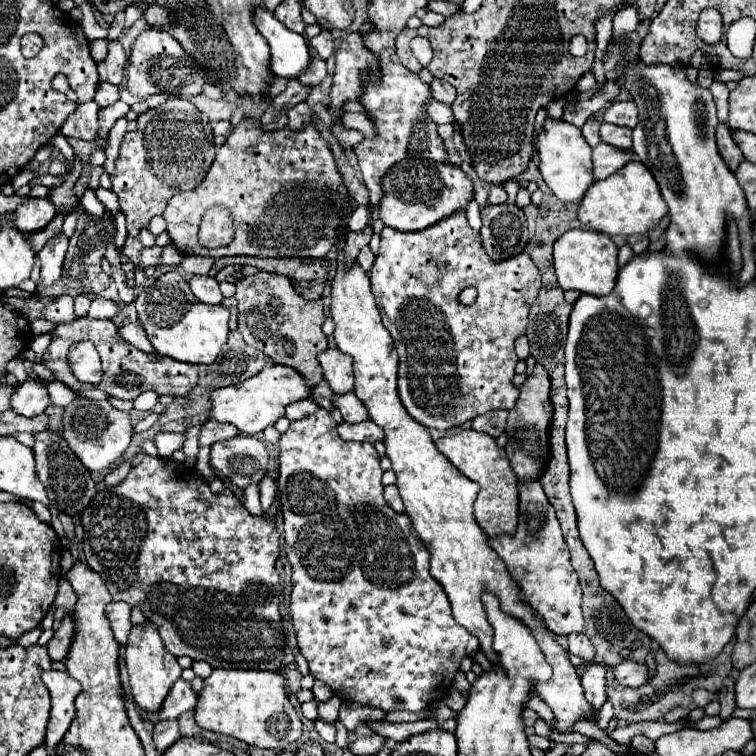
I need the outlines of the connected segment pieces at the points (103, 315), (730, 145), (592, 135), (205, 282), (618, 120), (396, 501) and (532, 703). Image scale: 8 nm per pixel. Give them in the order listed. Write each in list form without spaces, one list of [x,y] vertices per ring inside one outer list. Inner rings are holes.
[[[96,298],[88,310],[86,316],[96,318],[96,320],[106,320],[106,318],[114,318],[120,310],[120,304],[114,300],[106,300],[106,298]]]
[[[726,122],[718,124],[716,142],[718,142],[718,150],[720,150],[722,158],[726,160],[728,168],[734,172],[734,170],[738,168],[738,164],[744,160],[744,154],[742,154],[742,150],[734,144],[734,140],[732,140],[732,136],[730,136],[730,126],[728,126]],[[720,132],[724,132],[724,134],[720,134]]]
[[[590,116],[590,118],[586,120],[586,124],[582,126],[582,134],[584,134],[584,138],[588,140],[588,144],[590,144],[592,148],[596,148],[596,146],[600,144],[600,120],[594,118],[594,116]]]
[[[192,276],[190,278],[190,290],[200,302],[206,304],[220,304],[222,292],[218,288],[218,280],[212,276]]]
[[[612,102],[604,112],[604,122],[634,128],[638,124],[636,104],[634,102]]]
[[[386,486],[384,488],[384,498],[388,502],[388,506],[396,512],[404,512],[404,504],[402,504],[402,498],[398,494],[398,488],[396,486]]]
[[[530,696],[530,700],[528,700],[528,704],[526,704],[528,708],[532,708],[542,720],[546,720],[546,722],[550,722],[552,720],[552,710],[538,698],[538,696]]]

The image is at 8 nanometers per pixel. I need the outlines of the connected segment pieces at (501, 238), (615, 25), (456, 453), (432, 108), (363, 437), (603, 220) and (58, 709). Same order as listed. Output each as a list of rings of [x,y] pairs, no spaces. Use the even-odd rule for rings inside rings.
[[[516,204],[486,206],[482,212],[482,246],[492,262],[504,262],[524,252],[528,226],[522,208]]]
[[[626,6],[614,14],[612,20],[612,32],[614,32],[614,42],[616,40],[626,40],[630,32],[638,28],[638,12],[634,6]]]
[[[464,430],[454,436],[446,436],[436,440],[436,448],[470,480],[480,484],[478,502],[474,504],[474,516],[482,530],[490,536],[512,536],[516,532],[518,524],[518,478],[510,466],[510,460],[496,444],[496,440],[490,434],[482,434],[476,430]]]
[[[428,98],[428,100],[426,100],[426,114],[428,114],[436,124],[454,122],[450,106],[446,106],[446,104],[442,104],[442,102],[434,100],[434,98]]]
[[[364,420],[360,424],[340,424],[338,426],[338,434],[344,438],[344,440],[360,440],[360,442],[378,442],[378,440],[384,440],[384,430],[374,424],[372,420]]]
[[[628,162],[616,174],[604,180],[596,180],[578,208],[578,218],[586,228],[608,236],[616,234],[648,236],[650,230],[660,224],[664,214],[666,214],[666,202],[662,200],[654,176],[650,174],[650,170],[646,170],[646,166],[642,166],[642,162]]]
[[[48,670],[42,674],[42,680],[50,692],[52,698],[52,710],[50,710],[50,722],[46,728],[46,750],[54,750],[56,744],[66,734],[76,710],[74,710],[74,698],[80,694],[82,686],[78,680],[74,680],[66,670]]]

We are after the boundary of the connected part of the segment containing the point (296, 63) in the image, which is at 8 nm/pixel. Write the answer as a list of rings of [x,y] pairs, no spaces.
[[[266,8],[256,10],[256,26],[270,44],[270,70],[276,76],[296,80],[310,66],[310,46],[302,34],[288,30]]]

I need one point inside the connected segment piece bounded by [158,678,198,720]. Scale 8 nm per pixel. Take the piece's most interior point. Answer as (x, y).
(182, 697)

